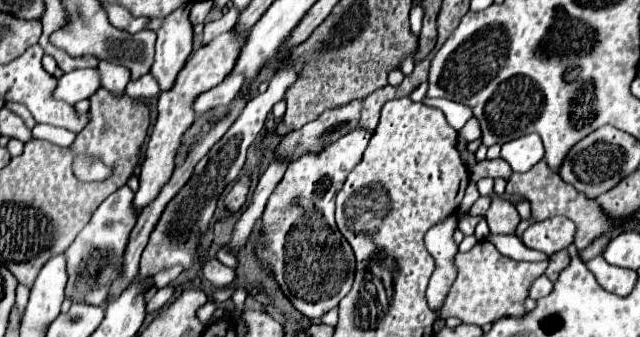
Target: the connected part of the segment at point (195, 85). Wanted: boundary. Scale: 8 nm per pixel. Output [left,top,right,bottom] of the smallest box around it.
[133,33,245,213]

